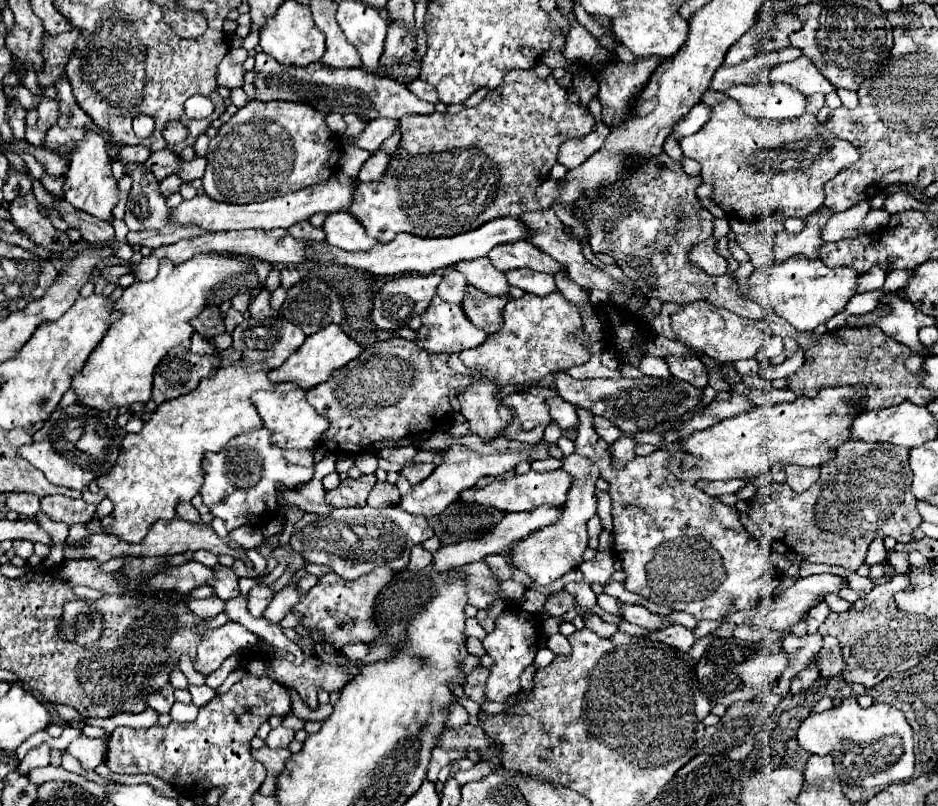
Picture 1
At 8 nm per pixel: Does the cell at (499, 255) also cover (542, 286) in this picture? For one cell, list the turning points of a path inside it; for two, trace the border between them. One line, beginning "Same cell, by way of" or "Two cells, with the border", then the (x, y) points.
Two cells, with the border (506, 275), (508, 272), (516, 271), (519, 269), (532, 269), (533, 271), (547, 272), (548, 274), (554, 275)

